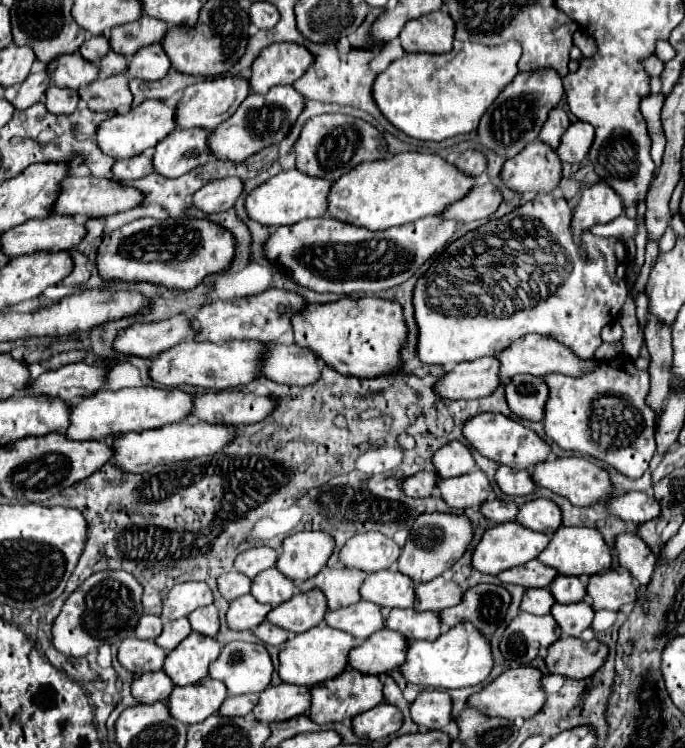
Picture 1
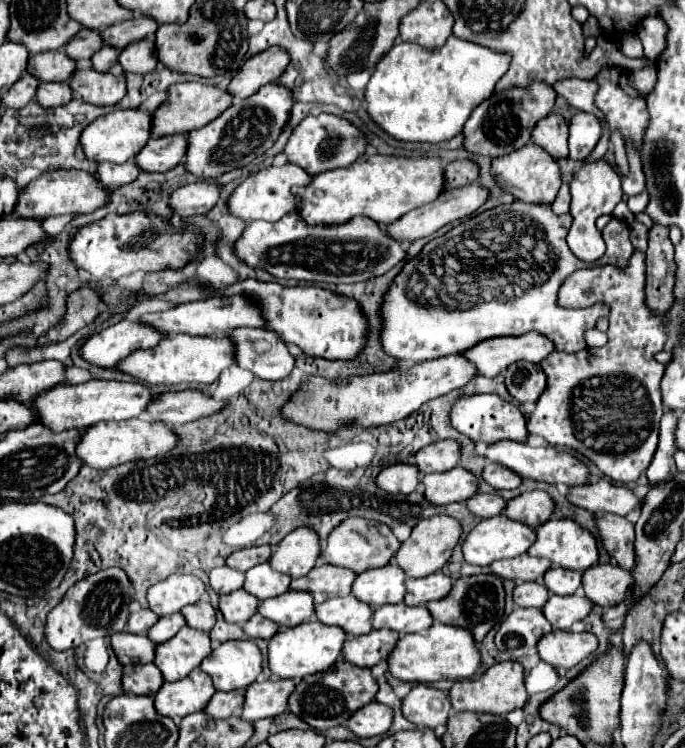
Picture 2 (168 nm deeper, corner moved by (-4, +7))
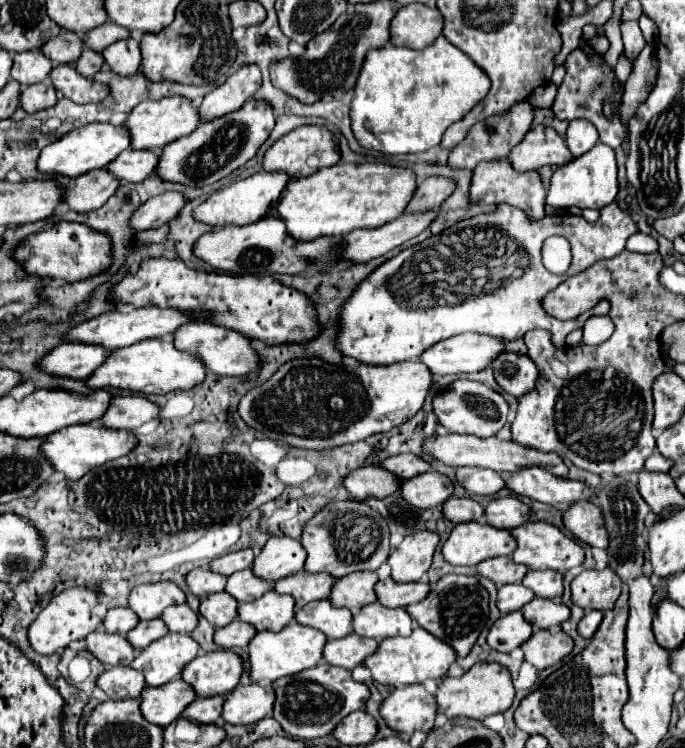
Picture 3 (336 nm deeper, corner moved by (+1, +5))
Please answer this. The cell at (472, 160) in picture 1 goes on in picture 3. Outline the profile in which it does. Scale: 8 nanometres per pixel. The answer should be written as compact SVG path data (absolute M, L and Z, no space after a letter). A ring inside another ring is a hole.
M432 176L432 178L424 178L406 212L426 212L426 210L436 210L446 198L448 194L452 194L452 190L456 188L456 182L452 182L450 178L440 178L440 176Z

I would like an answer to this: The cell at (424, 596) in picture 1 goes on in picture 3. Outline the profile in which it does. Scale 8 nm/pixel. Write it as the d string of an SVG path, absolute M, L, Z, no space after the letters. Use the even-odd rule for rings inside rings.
M392 578L380 580L376 584L376 596L378 602L388 608L406 608L408 604L420 602L428 596L430 584L414 582L414 584L398 584Z

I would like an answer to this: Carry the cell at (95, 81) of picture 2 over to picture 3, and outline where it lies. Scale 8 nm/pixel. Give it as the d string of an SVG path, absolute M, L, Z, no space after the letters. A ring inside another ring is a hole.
M72 64L56 66L50 72L50 80L58 92L62 92L66 98L70 98L76 104L100 102L106 98L106 94L110 94L110 88L106 84L84 78L82 74L76 72Z

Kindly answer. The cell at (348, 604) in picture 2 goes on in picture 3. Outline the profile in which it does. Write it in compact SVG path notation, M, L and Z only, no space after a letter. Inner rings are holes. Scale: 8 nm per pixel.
M316 600L306 604L296 612L296 620L304 626L318 628L330 640L344 638L348 632L352 632L352 612L336 608L328 600Z

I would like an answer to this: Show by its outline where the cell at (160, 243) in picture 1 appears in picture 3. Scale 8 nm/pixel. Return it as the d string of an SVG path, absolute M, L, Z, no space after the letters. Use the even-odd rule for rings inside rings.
M58 222L48 230L32 234L16 248L14 256L28 274L38 274L42 278L58 278L66 282L92 278L112 266L112 246L108 238L104 238L104 234L96 234L96 230L92 230L90 226L78 222Z

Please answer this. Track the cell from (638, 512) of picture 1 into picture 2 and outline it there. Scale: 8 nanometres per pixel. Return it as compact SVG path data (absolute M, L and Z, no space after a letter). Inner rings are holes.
M597 480L581 486L573 486L567 492L567 500L583 510L589 510L591 514L597 512L613 512L613 514L629 514L637 498L627 486L615 486L609 480Z

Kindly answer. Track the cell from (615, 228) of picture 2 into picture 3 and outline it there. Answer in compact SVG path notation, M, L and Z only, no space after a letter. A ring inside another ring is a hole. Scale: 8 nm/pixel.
M616 202L610 206L604 206L600 210L600 220L596 224L588 224L582 216L572 214L556 214L556 216L544 216L536 222L524 214L524 210L500 204L494 212L478 214L470 220L462 220L454 224L452 228L414 244L406 250L402 250L392 260L384 262L380 268L376 268L350 296L350 300L342 306L340 312L340 336L336 340L338 350L364 364L392 364L392 362L404 362L404 360L418 360L424 350L434 346L436 342L448 340L456 334L464 332L476 332L476 334L488 334L494 338L504 340L518 340L528 330L542 328L552 334L552 344L556 348L566 346L566 336L572 330L578 330L584 326L584 322L590 316L596 314L608 314L610 303L608 300L601 300L597 305L580 314L574 320L558 320L546 314L540 306L540 300L546 292L550 292L554 286L558 286L572 274L578 274L586 266L612 258L624 250L626 240L636 232L634 220L618 208ZM552 230L560 236L566 236L572 246L572 264L566 274L550 274L542 264L542 244L552 234Z

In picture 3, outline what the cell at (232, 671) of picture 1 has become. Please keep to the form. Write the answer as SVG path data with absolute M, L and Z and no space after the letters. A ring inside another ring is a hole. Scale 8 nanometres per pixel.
M232 650L204 652L188 662L182 670L182 678L192 684L200 698L230 694L244 672L242 658Z

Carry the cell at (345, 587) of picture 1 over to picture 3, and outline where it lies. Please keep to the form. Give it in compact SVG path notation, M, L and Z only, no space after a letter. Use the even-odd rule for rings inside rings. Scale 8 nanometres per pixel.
M304 570L282 578L276 582L274 590L278 594L290 594L296 600L296 606L302 608L312 600L320 600L320 598L328 598L328 594L332 592L332 584L336 582L336 578L332 578L330 574L308 574Z

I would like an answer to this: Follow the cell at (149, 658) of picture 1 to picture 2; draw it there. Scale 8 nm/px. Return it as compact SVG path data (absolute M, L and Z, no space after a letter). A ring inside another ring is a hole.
M115 632L111 634L111 648L123 666L145 664L155 656L155 644L145 634Z

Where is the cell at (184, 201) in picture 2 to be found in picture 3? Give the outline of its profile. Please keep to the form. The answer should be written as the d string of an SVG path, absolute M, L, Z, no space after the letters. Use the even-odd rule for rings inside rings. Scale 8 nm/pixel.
M164 192L156 198L150 198L144 202L132 216L130 224L136 230L148 230L148 228L160 228L168 224L172 218L180 214L180 210L186 206L188 198L180 192Z

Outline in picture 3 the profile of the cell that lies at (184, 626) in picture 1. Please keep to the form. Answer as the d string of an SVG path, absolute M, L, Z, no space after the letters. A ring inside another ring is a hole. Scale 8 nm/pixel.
M154 618L148 622L140 622L134 630L128 632L128 640L136 650L144 650L148 644L156 642L158 638L168 634L168 626L164 626L162 618Z

